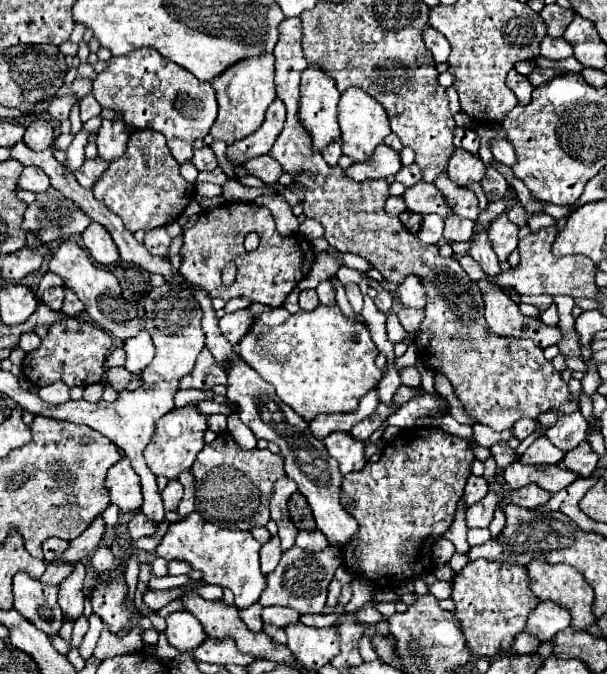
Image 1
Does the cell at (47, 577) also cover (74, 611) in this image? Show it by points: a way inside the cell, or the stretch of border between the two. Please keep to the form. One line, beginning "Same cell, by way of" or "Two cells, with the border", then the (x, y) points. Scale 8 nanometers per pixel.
Two cells, with the border (58, 585), (64, 578), (70, 575), (70, 572), (74, 569), (74, 563)

